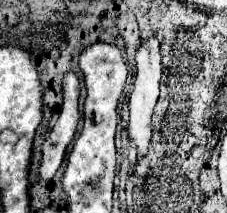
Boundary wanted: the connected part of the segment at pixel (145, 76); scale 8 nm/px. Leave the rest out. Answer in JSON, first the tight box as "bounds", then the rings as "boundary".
{"bounds":[130,34,160,156],"boundary":[[[152,34],[146,42],[140,42],[136,50],[136,74],[134,88],[130,94],[130,138],[136,142],[136,154],[142,156],[148,150],[148,142],[152,136],[150,116],[152,108],[158,100],[160,90],[160,42]]]}

